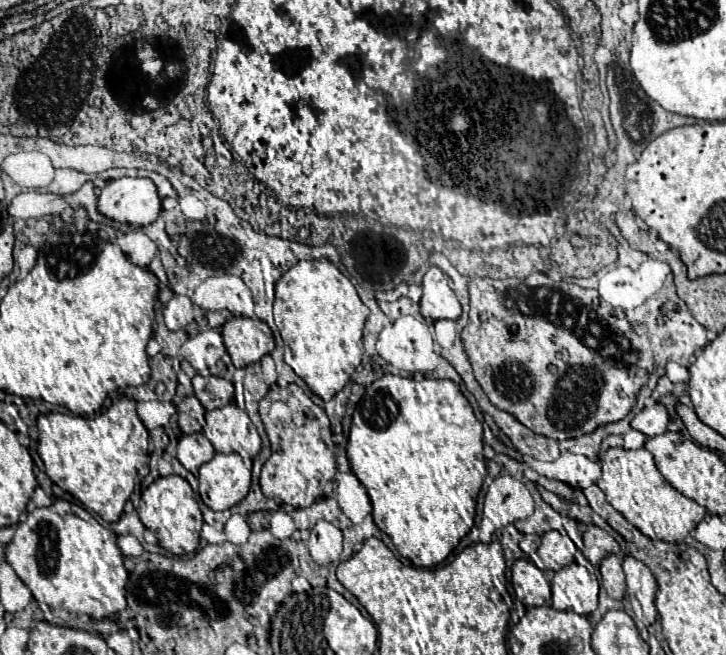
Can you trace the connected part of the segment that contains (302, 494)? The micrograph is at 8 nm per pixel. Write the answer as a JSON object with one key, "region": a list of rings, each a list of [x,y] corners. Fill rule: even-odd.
{"region":[[[291,383],[285,389],[273,385],[259,403],[259,415],[271,441],[271,457],[265,461],[261,469],[263,495],[269,499],[277,499],[281,505],[291,505],[291,507],[313,505],[323,495],[327,483],[333,479],[337,471],[335,465],[337,449],[331,439],[331,427],[325,411],[319,405],[315,405],[301,387]],[[271,401],[283,401],[289,405],[293,413],[291,425],[279,427],[269,419],[267,413]]]}

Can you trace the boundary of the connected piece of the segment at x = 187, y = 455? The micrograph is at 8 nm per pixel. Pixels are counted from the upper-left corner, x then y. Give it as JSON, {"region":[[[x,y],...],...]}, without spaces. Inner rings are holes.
{"region":[[[191,433],[191,435],[183,435],[179,439],[177,459],[193,475],[197,475],[199,467],[203,463],[211,461],[213,455],[215,455],[215,449],[213,449],[213,445],[209,443],[209,439],[203,433]]]}

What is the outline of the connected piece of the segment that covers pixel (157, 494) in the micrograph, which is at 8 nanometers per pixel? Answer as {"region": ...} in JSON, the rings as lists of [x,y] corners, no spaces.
{"region":[[[169,475],[169,477],[155,479],[141,495],[141,505],[137,511],[139,511],[139,519],[143,521],[143,525],[159,533],[159,543],[165,551],[183,555],[183,553],[193,553],[197,549],[199,537],[201,537],[203,515],[193,497],[191,485],[183,477]]]}

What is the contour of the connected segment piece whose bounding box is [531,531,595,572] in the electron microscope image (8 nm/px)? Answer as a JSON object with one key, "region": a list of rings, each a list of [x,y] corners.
{"region":[[[549,531],[541,537],[541,545],[537,549],[538,557],[531,557],[531,560],[541,570],[559,571],[561,567],[573,563],[573,555],[575,555],[576,563],[594,572],[595,568],[582,552],[576,551],[577,547],[567,535],[561,535],[559,531]]]}

